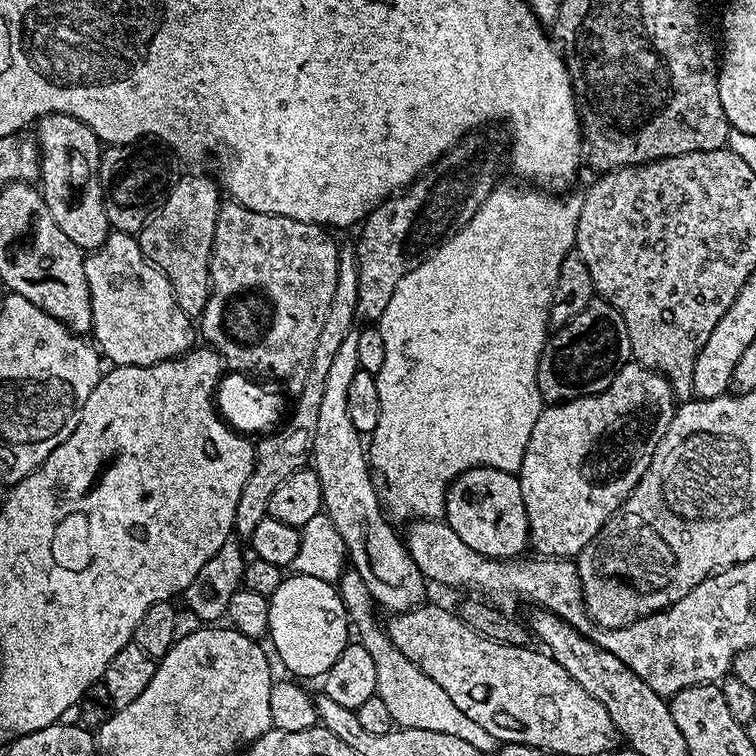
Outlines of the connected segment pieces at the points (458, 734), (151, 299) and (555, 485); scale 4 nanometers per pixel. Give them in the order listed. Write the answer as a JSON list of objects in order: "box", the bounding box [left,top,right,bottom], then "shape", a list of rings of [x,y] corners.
[{"box":[290,514,498,754],"shape":[[[321,514],[310,518],[306,526],[300,529],[300,541],[298,542],[298,554],[294,557],[294,562],[290,566],[293,573],[310,578],[322,578],[323,580],[338,581],[338,591],[345,608],[348,610],[348,618],[351,627],[358,635],[359,643],[370,650],[370,658],[374,658],[374,670],[378,670],[378,682],[376,683],[376,695],[386,702],[386,707],[390,709],[390,718],[393,725],[401,728],[418,730],[438,730],[438,734],[454,734],[454,738],[462,738],[462,742],[470,742],[478,750],[485,754],[492,754],[497,751],[498,742],[478,722],[466,718],[454,702],[450,702],[450,694],[434,682],[386,634],[383,627],[380,628],[372,621],[372,616],[368,613],[368,607],[373,607],[374,601],[370,590],[366,590],[366,582],[354,571],[346,570],[348,551],[330,518],[326,514]]]},{"box":[84,231,193,368],"shape":[[[109,231],[106,242],[102,242],[100,248],[93,248],[85,255],[84,269],[92,303],[91,335],[96,336],[95,343],[99,351],[107,359],[109,356],[113,365],[150,368],[163,360],[174,360],[177,356],[183,356],[193,347],[193,321],[178,306],[174,290],[162,270],[158,270],[144,257],[139,239],[133,233]]]},{"box":[518,362,677,557],"shape":[[[635,362],[626,365],[605,392],[541,407],[538,422],[534,422],[534,430],[530,430],[530,442],[526,442],[526,454],[518,473],[528,519],[528,538],[541,557],[580,555],[598,530],[623,506],[642,474],[646,474],[646,466],[650,466],[654,450],[658,442],[662,442],[677,407],[668,379]]]}]

